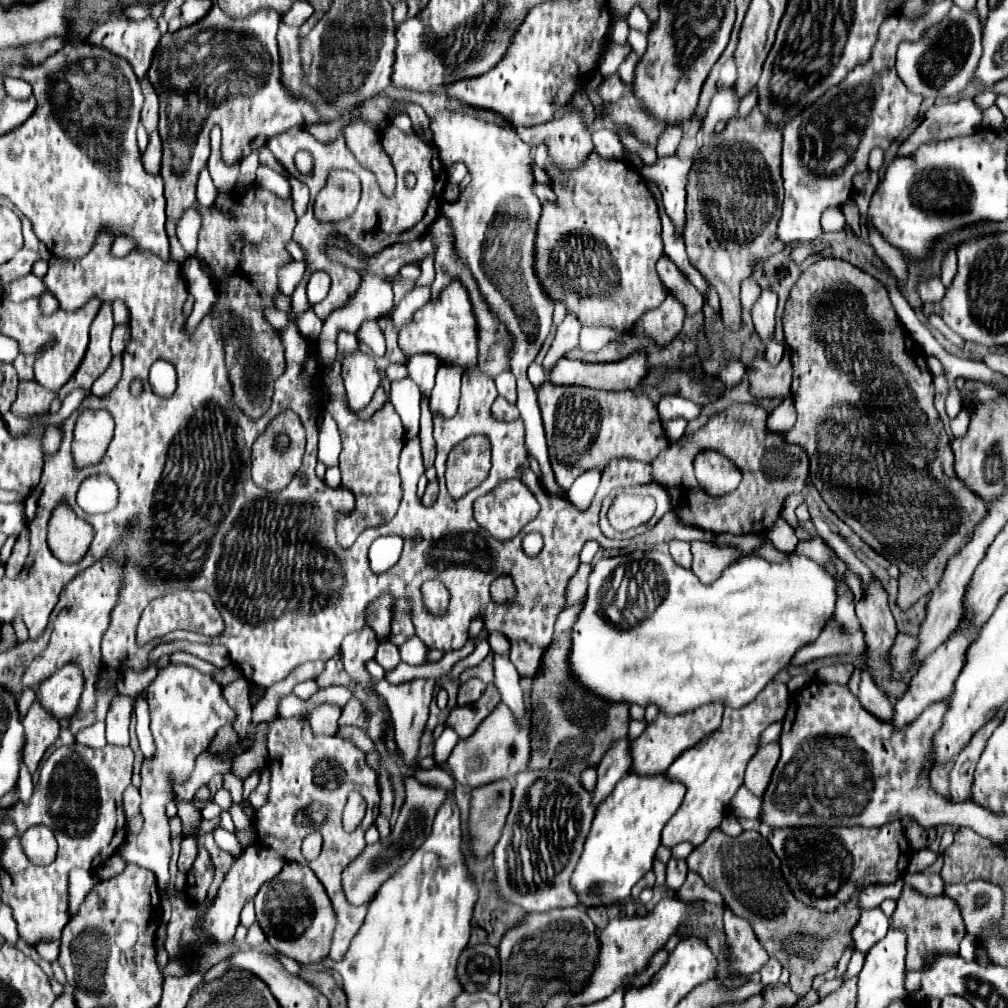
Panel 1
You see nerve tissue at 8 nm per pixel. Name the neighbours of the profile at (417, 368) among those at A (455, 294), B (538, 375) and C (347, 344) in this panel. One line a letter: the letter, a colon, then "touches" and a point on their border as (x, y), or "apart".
A: touches (429, 353)
B: apart
C: apart

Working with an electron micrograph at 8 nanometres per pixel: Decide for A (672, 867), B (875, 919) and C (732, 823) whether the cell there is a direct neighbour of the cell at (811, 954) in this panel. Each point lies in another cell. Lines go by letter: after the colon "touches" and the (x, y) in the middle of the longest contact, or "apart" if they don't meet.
A: touches (686, 864)
B: touches (853, 928)
C: touches (728, 833)

